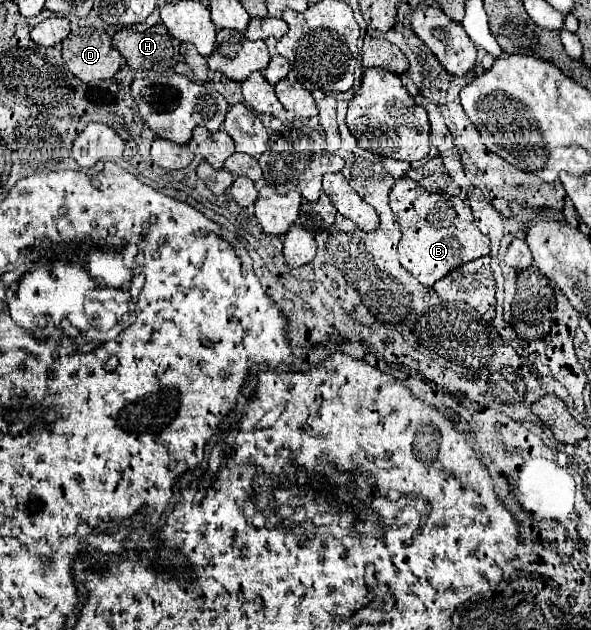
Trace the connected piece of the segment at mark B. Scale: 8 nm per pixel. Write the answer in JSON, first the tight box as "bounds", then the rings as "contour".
{"bounds":[389,176,489,288],"contour":[[[403,176],[393,184],[389,194],[391,210],[403,228],[399,242],[401,264],[429,288],[453,268],[489,254],[489,238],[473,224],[465,194],[447,194],[447,188],[449,186],[435,186],[435,190],[427,190],[425,184],[419,186],[413,178]]]}

